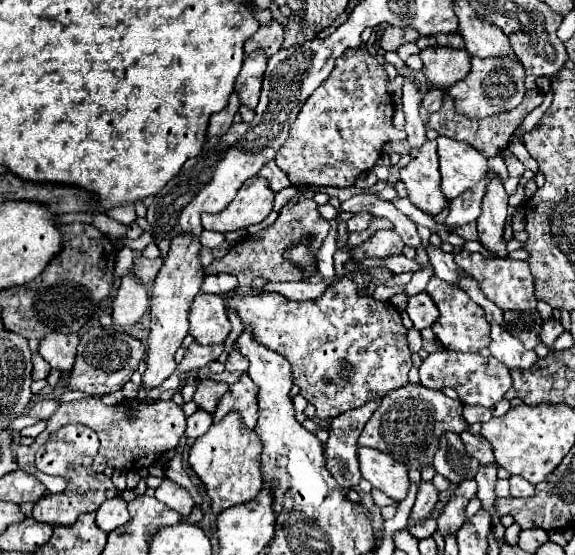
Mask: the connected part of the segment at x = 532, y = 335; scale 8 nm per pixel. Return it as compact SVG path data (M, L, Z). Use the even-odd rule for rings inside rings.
M536 309L534 311L506 311L504 323L506 323L510 335L520 339L524 343L524 347L534 349L538 345L542 319Z

